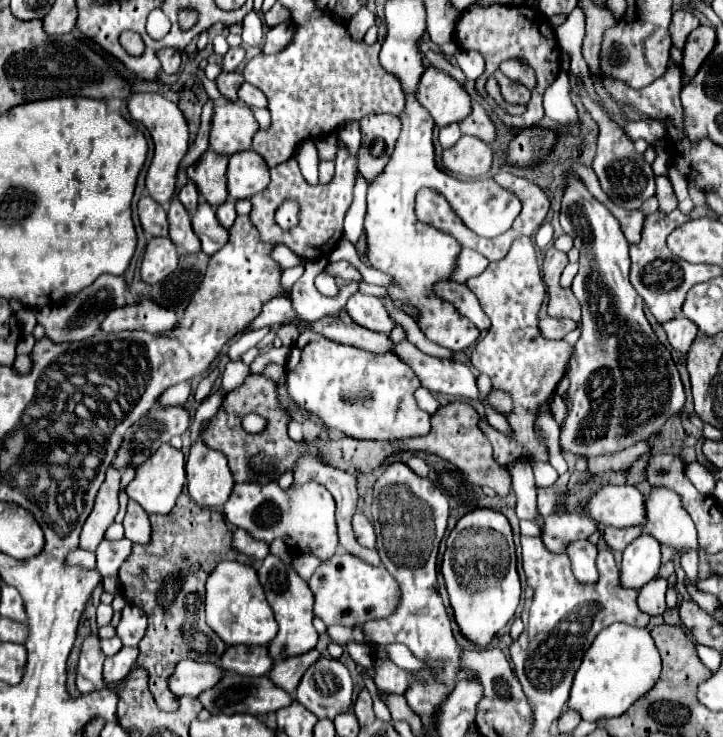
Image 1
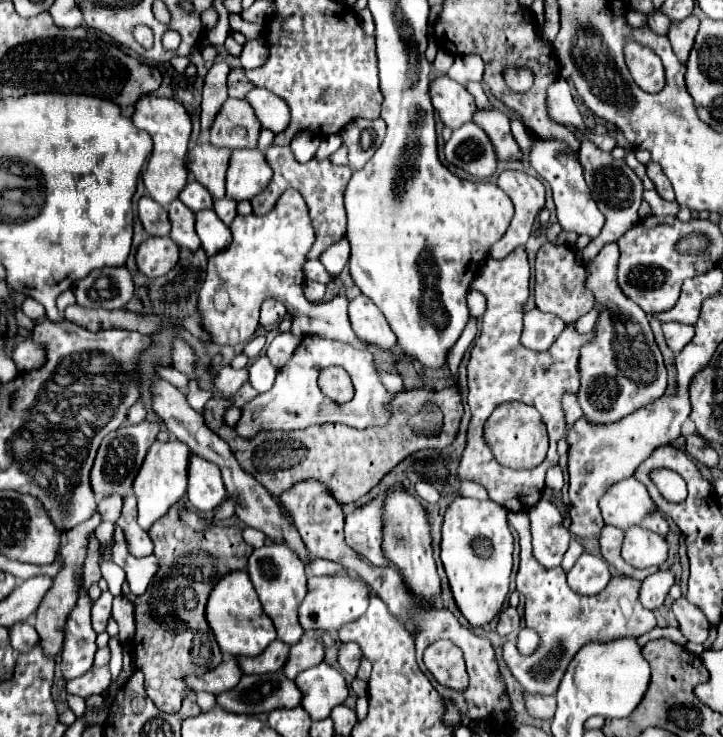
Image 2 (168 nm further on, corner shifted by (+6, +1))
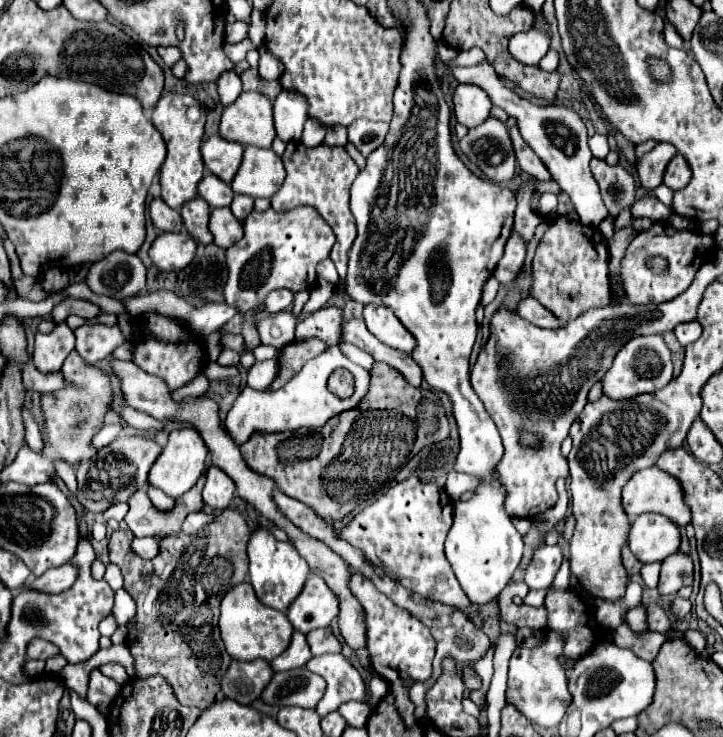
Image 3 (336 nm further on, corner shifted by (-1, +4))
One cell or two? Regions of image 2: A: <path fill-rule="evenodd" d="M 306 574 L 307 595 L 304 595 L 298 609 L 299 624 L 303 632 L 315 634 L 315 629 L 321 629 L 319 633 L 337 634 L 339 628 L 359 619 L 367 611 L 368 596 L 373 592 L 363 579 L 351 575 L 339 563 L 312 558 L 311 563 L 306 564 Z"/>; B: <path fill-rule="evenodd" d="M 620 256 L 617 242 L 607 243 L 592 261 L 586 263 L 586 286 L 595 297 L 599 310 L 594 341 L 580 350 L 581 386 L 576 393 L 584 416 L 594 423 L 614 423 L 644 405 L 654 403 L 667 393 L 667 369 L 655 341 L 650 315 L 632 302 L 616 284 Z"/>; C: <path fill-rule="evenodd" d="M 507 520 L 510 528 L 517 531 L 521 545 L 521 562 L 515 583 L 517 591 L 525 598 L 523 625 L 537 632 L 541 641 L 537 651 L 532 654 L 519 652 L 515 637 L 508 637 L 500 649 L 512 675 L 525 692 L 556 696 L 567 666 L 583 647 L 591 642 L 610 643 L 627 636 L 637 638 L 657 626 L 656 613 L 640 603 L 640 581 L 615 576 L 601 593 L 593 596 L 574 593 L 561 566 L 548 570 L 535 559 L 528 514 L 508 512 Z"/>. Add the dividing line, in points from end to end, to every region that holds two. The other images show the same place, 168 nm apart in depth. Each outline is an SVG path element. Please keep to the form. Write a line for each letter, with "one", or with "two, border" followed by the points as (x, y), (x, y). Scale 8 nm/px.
A: two, border (344, 571), (333, 575), (307, 575)
B: one
C: one

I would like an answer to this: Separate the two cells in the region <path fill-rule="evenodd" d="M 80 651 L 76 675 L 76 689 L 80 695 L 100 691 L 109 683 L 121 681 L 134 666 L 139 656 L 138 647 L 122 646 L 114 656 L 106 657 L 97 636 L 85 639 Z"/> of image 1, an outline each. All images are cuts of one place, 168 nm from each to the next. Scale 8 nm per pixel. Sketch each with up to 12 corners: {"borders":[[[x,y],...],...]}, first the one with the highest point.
{"borders":[[[97,636],[80,651],[76,689],[80,695],[106,687],[106,656]],[[124,645],[106,657],[103,677],[121,684],[136,666],[138,647]]]}

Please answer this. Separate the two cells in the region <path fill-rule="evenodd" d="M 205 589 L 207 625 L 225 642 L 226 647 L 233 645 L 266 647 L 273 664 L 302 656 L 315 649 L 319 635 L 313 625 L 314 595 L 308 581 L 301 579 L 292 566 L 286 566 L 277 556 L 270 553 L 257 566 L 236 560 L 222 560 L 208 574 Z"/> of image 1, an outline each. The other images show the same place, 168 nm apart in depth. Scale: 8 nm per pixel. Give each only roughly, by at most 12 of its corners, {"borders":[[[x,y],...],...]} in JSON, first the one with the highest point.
{"borders":[[[271,553],[257,564],[278,624],[272,663],[314,650],[308,581]],[[255,564],[208,574],[207,625],[233,645],[267,647],[278,624]]]}

